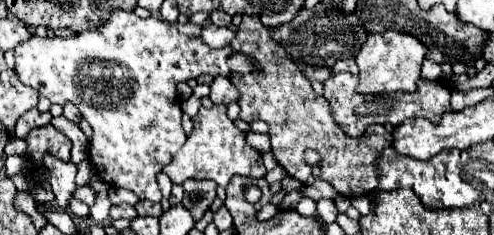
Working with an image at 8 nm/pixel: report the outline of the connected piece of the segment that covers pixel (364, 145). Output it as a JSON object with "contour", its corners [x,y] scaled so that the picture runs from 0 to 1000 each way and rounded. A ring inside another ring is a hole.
{"contour":[[[492,68],[468,196],[484,221],[500,221],[532,289],[532,306],[512,306],[500,323],[468,323],[472,366],[484,383],[484,502],[496,519],[532,511],[545,528],[553,664],[577,732],[609,783],[630,783],[638,757],[630,740],[630,706],[613,689],[613,647],[634,630],[654,664],[650,757],[666,774],[682,826],[698,843],[751,826],[759,783],[767,783],[755,689],[767,672],[775,630],[791,621],[791,570],[771,528],[751,528],[727,587],[698,579],[678,511],[670,511],[662,426],[654,409],[638,409],[630,357],[617,340],[597,264],[581,255],[573,204],[549,170],[549,119],[524,102],[524,85]]]}

